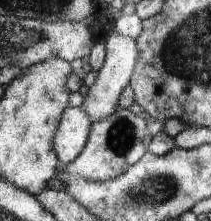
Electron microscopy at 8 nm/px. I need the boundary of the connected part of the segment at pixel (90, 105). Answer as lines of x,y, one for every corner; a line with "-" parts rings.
116,31
102,36
105,44
105,62
100,71
87,79
88,95
80,107
92,119
92,124
106,119
116,112
119,107
120,96
129,86
138,57
138,48
134,39
122,36

